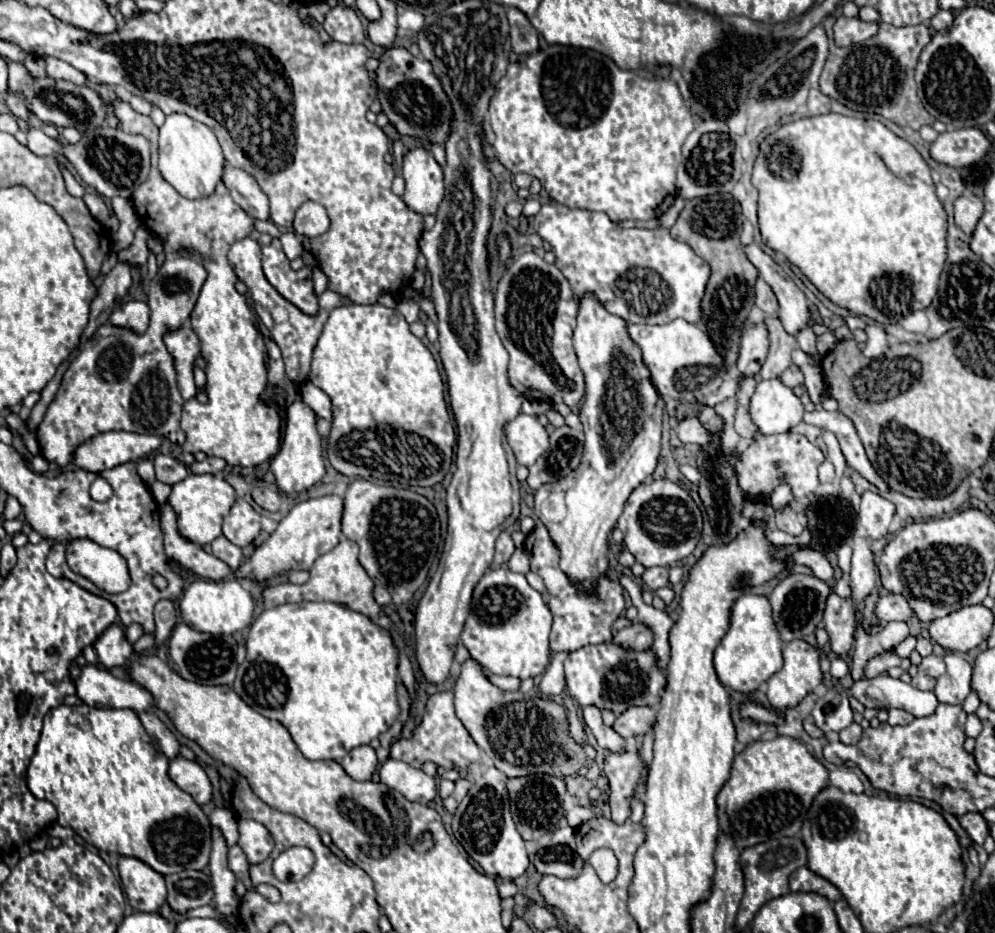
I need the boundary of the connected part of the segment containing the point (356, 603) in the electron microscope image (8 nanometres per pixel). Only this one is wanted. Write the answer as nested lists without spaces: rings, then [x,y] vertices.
[[[342,538],[336,548],[332,548],[330,552],[320,556],[320,560],[316,560],[316,564],[310,570],[310,580],[306,584],[294,586],[288,582],[288,584],[268,586],[262,594],[262,600],[264,600],[266,608],[290,604],[290,602],[304,602],[304,600],[330,600],[336,604],[346,604],[348,608],[362,612],[374,620],[380,616],[380,606],[374,602],[372,588],[374,588],[374,584],[372,584],[370,576],[364,572],[364,568],[360,568],[356,542]]]

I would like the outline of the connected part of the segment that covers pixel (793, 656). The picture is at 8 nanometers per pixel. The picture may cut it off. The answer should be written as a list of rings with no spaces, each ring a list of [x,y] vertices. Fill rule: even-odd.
[[[806,640],[784,646],[784,666],[768,680],[768,700],[776,710],[794,708],[822,682],[820,652]]]

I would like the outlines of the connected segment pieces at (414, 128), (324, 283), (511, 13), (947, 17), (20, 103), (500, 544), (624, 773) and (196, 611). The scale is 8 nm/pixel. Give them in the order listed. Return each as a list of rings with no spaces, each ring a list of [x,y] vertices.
[[[388,48],[376,70],[378,100],[382,112],[396,126],[398,134],[416,136],[424,146],[430,142],[444,144],[448,138],[448,124],[452,120],[452,108],[448,108],[448,98],[440,88],[440,80],[434,76],[432,66],[424,58],[414,58],[406,48]]]
[[[316,266],[314,268],[314,292],[319,296],[326,288],[328,288],[328,276]]]
[[[506,8],[506,12],[508,12],[508,22],[510,22],[512,50],[518,56],[536,52],[538,50],[538,32],[530,24],[530,20],[526,18],[526,14],[520,12],[518,8]]]
[[[938,10],[938,12],[930,18],[930,26],[932,26],[934,30],[946,30],[946,28],[950,28],[952,20],[954,20],[954,16],[952,16],[950,10]]]
[[[8,94],[6,104],[8,104],[10,112],[12,112],[16,118],[28,120],[28,118],[32,116],[32,114],[30,114],[30,110],[28,110],[28,106],[26,106],[26,102],[24,102],[24,98],[20,98],[20,96],[16,96],[16,94]]]
[[[502,530],[502,532],[500,532],[500,536],[498,536],[498,540],[496,540],[494,564],[496,564],[496,566],[502,566],[502,564],[506,564],[506,562],[510,560],[512,552],[514,552],[514,542],[512,542],[510,534],[508,534],[506,530]]]
[[[636,750],[608,752],[604,758],[604,776],[610,782],[610,810],[612,822],[624,824],[630,816],[630,802],[640,788],[640,778],[646,774],[646,766]]]
[[[228,578],[222,582],[196,580],[192,582],[180,598],[180,616],[184,624],[192,624],[198,632],[208,634],[234,634],[250,626],[254,614],[254,600],[248,590],[240,586],[238,580]]]

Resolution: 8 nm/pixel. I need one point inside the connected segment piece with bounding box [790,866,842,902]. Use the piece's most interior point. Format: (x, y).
(803, 880)

